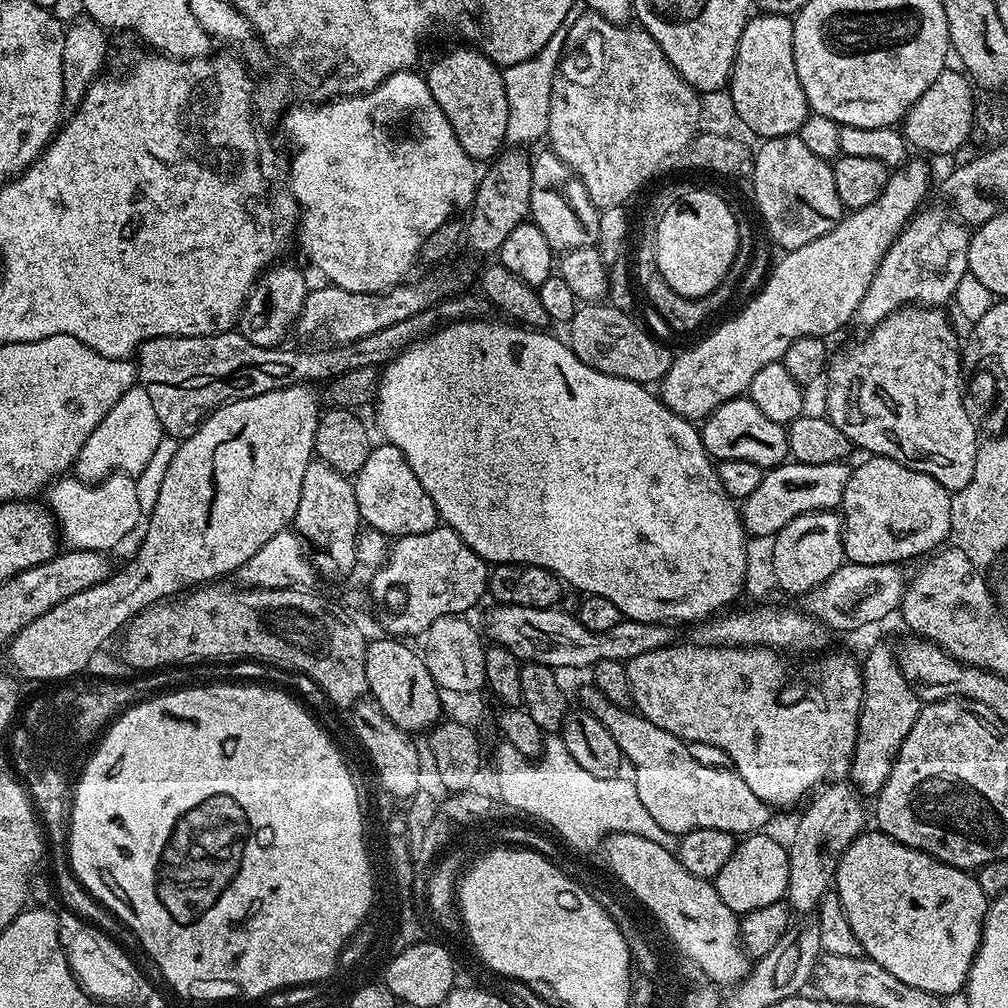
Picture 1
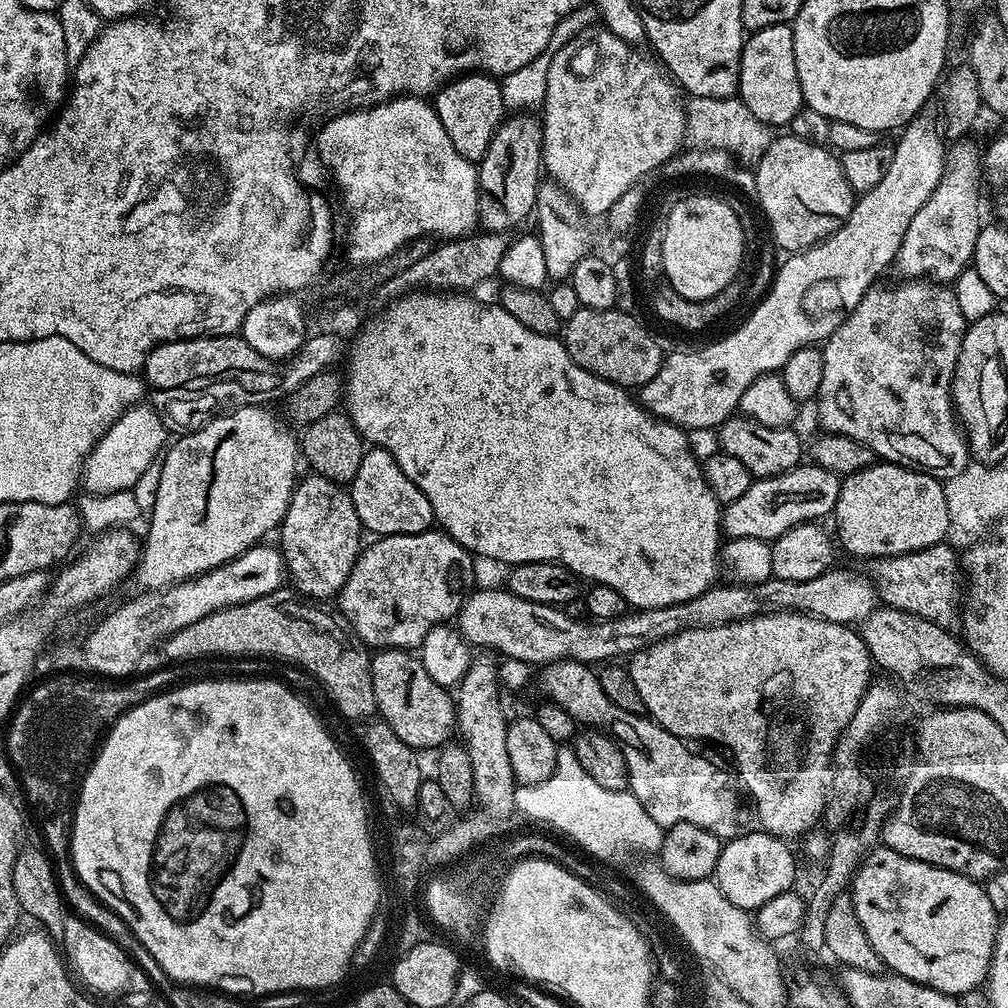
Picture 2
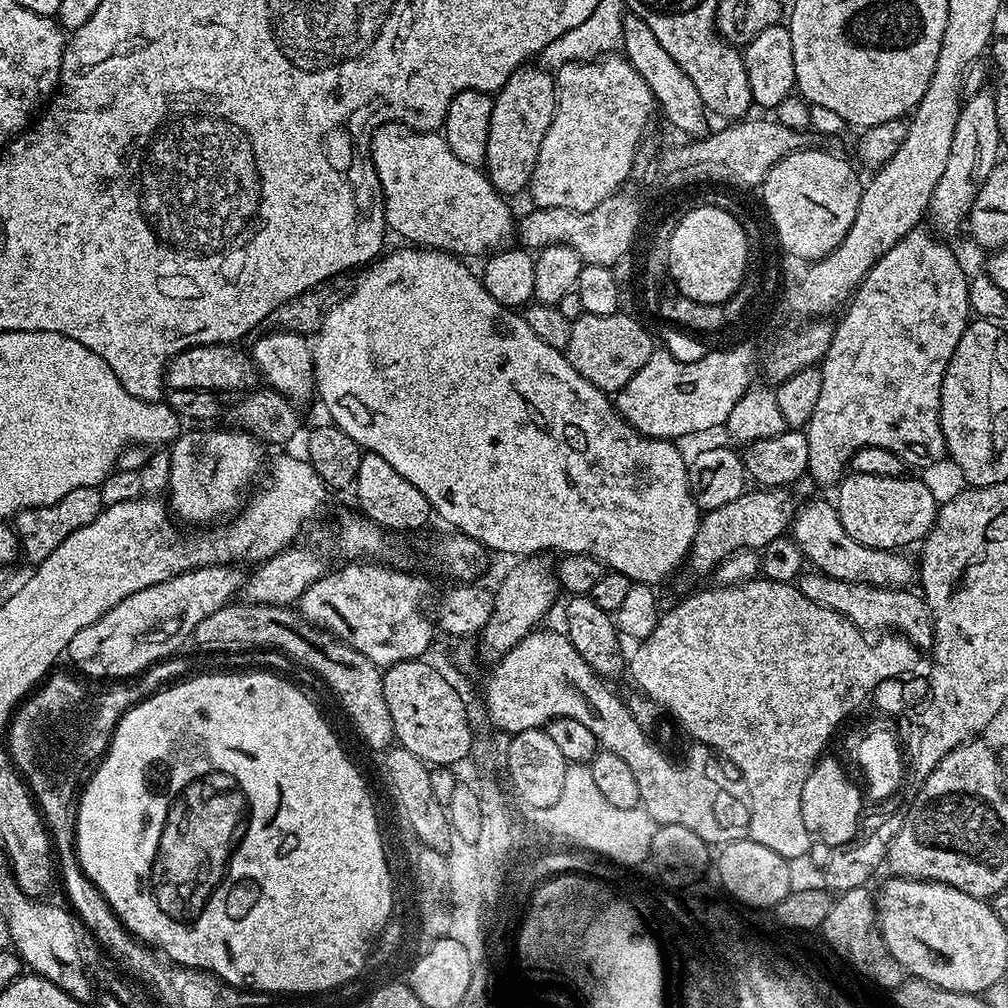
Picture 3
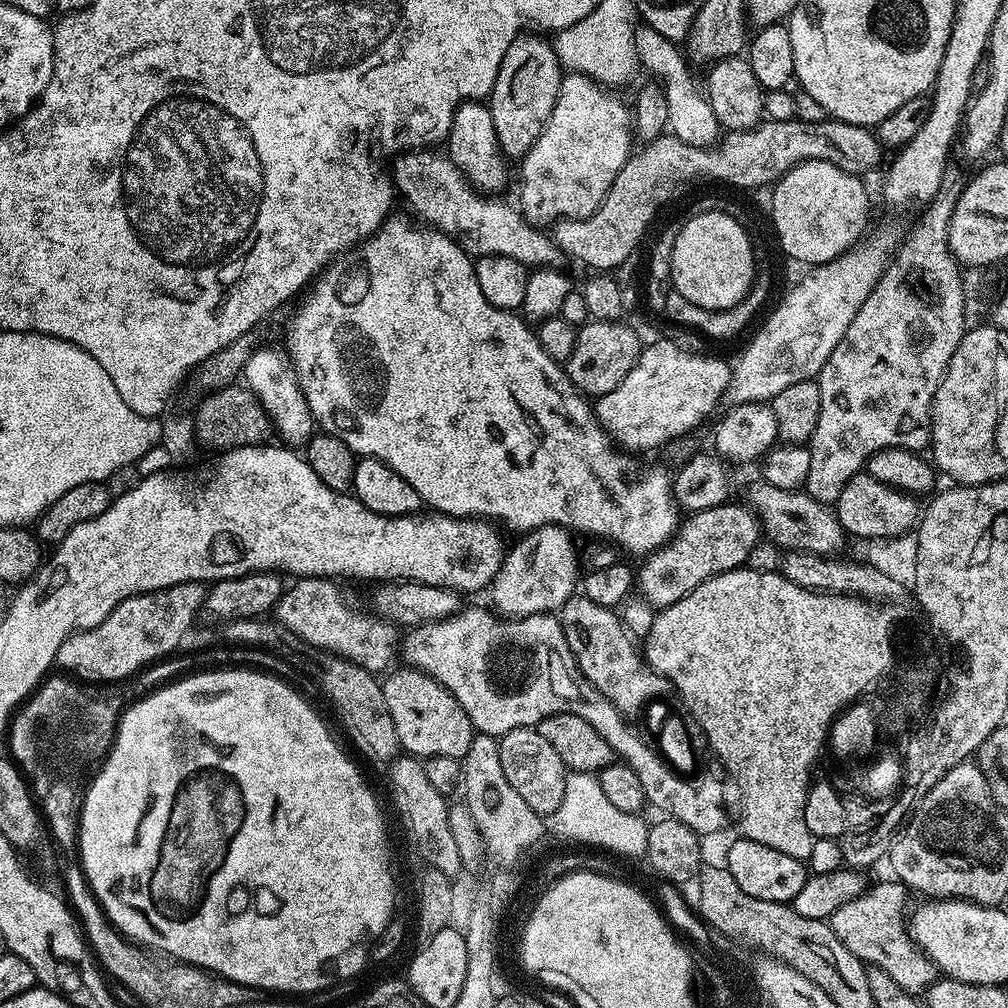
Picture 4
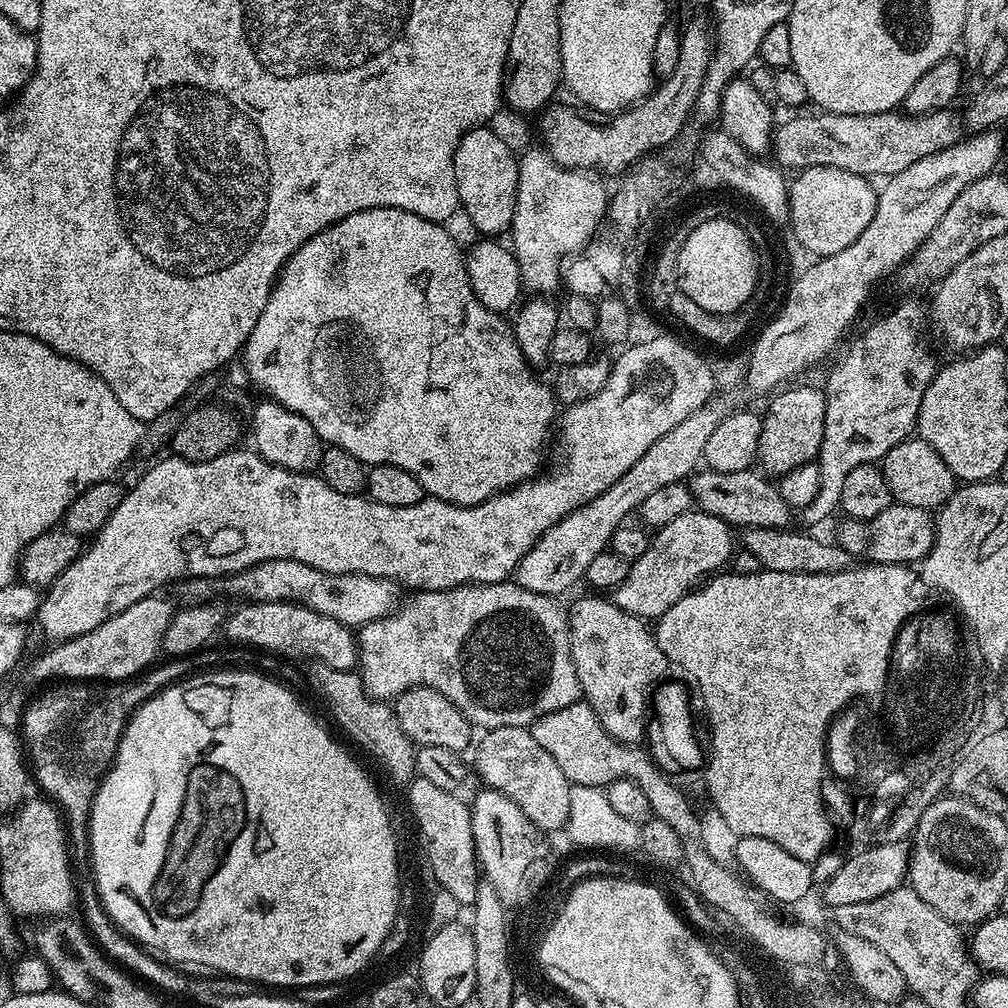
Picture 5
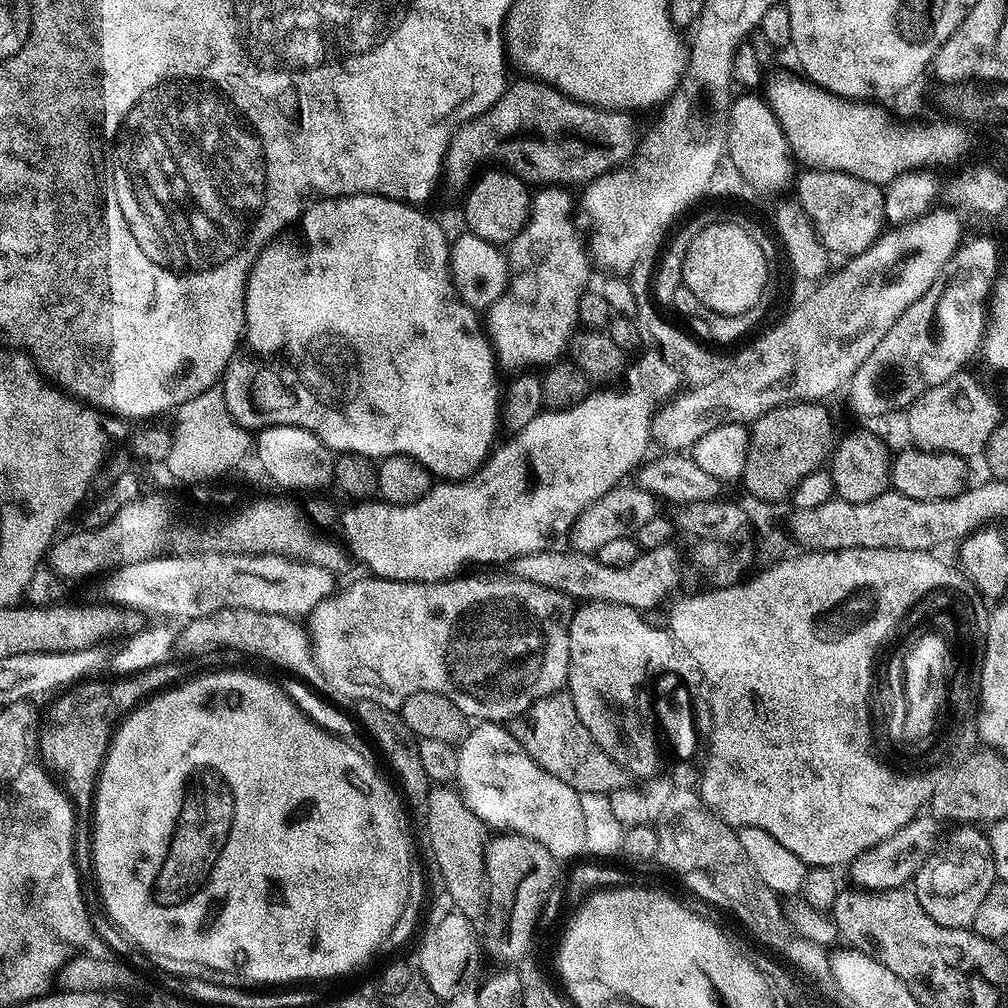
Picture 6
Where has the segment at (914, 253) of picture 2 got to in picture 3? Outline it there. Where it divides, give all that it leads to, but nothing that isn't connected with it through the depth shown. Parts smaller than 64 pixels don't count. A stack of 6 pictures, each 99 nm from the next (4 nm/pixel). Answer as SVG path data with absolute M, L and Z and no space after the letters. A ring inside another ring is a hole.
M985 90L967 97L958 114L958 126L954 126L954 142L950 142L950 158L946 158L946 170L942 170L942 178L938 178L938 186L934 186L934 194L928 203L933 224L931 227L941 237L949 238L959 228L961 231L965 227L966 217L978 190L982 190L986 178L996 169L996 155L1000 147L1002 141L992 92Z

